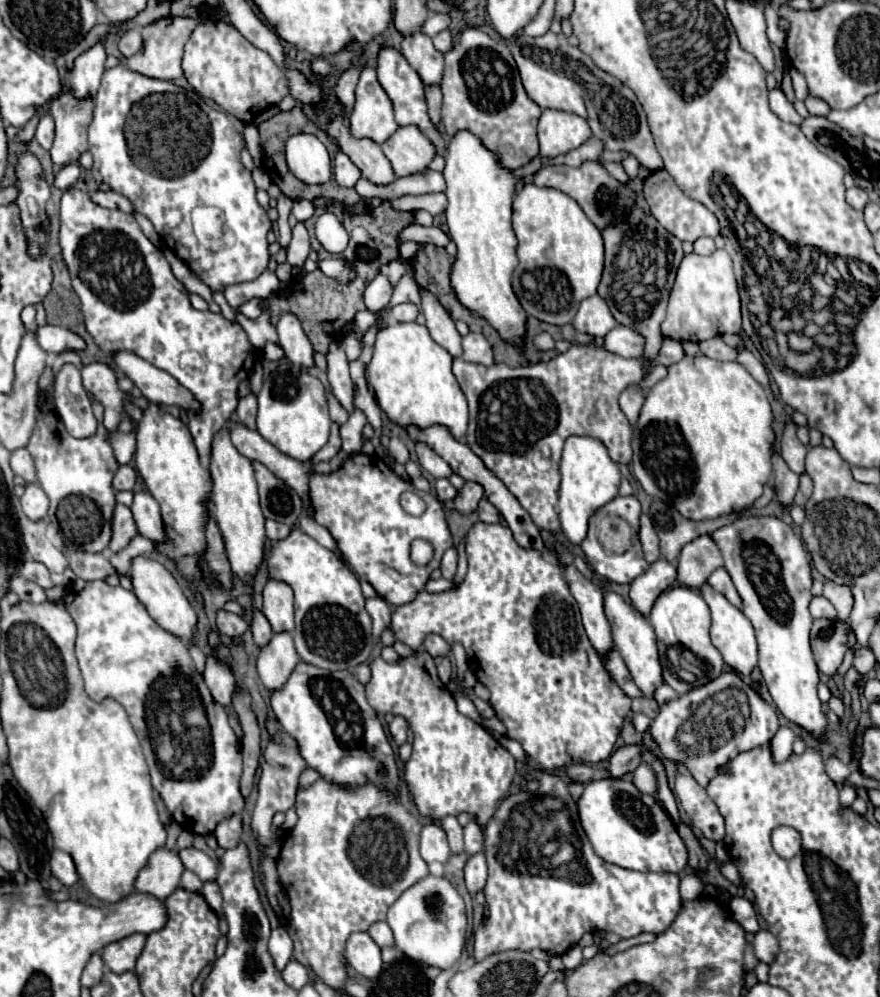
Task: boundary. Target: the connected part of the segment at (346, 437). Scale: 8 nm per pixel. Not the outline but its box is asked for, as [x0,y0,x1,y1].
[341,408,367,454]

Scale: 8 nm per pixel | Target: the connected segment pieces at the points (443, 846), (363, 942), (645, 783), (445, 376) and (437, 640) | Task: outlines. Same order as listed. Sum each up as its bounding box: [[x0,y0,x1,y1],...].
[[421,824,451,864],[345,932,383,980],[633,766,655,794],[365,322,467,440],[423,634,449,656]]

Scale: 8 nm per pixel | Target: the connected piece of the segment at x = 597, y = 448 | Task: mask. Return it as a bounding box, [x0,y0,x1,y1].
[559,436,621,544]

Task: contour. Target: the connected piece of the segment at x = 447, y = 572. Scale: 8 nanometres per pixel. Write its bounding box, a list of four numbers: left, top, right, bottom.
[441,548,457,580]

